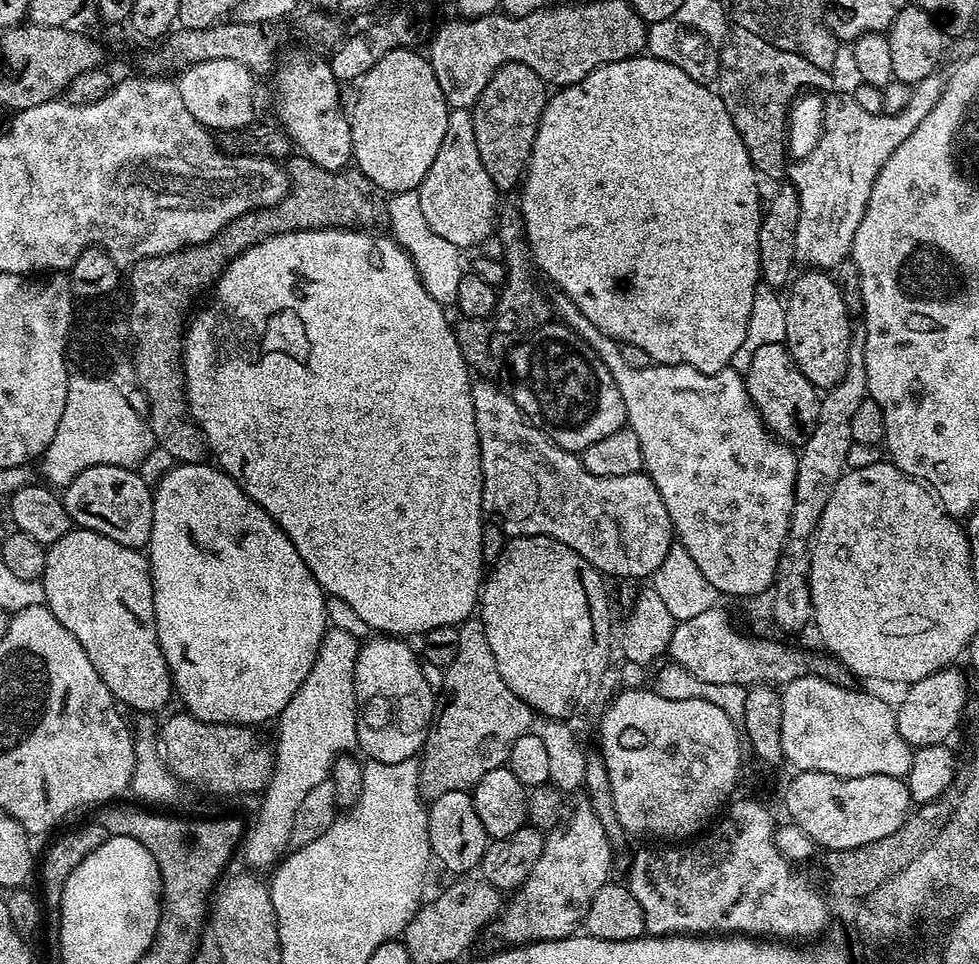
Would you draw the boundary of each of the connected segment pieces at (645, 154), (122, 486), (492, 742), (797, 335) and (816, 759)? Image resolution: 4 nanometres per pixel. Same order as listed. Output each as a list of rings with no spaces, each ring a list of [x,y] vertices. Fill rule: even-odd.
[[[647,54],[598,66],[586,74],[582,82],[563,85],[549,95],[548,105],[544,107],[518,199],[535,267],[541,273],[544,271],[559,291],[574,298],[574,306],[578,306],[578,310],[582,310],[602,334],[614,338],[619,345],[629,344],[646,350],[657,364],[689,364],[694,370],[714,374],[729,367],[738,346],[742,345],[756,284],[761,281],[758,230],[762,196],[760,200],[760,188],[756,185],[758,173],[752,156],[746,150],[722,98],[708,88],[711,87],[707,83],[690,78],[690,74],[678,70],[678,66]]]
[[[90,466],[63,489],[66,514],[77,528],[94,530],[114,538],[122,546],[147,549],[154,522],[153,489],[142,482],[139,471],[122,466]]]
[[[469,618],[459,625],[458,655],[444,674],[444,689],[438,696],[432,727],[418,756],[420,794],[428,802],[450,794],[450,790],[468,792],[475,788],[490,770],[507,765],[510,746],[534,728],[532,707],[522,702],[498,674],[494,650],[490,650],[484,624],[478,618]]]
[[[804,270],[804,273],[797,275],[791,281],[790,291],[786,296],[786,336],[784,344],[788,353],[794,358],[798,370],[806,374],[806,378],[817,390],[827,390],[838,382],[842,382],[842,374],[846,374],[848,355],[852,353],[853,317],[848,315],[846,302],[842,302],[842,294],[838,290],[835,279],[824,270]]]
[[[803,676],[802,678],[794,678],[794,682],[783,685],[782,691],[780,692],[780,701],[782,702],[782,750],[784,751],[784,759],[790,765],[793,764],[793,769],[799,770],[801,772],[821,772],[822,774],[834,774],[835,776],[841,776],[842,778],[862,778],[863,776],[873,776],[874,774],[882,774],[883,776],[898,776],[901,778],[907,777],[908,771],[910,770],[910,762],[912,761],[913,747],[907,744],[902,738],[902,734],[898,734],[898,722],[896,721],[896,713],[894,711],[893,705],[887,704],[880,696],[871,696],[868,692],[856,692],[855,687],[843,688],[838,686],[834,682],[822,679],[821,676]]]

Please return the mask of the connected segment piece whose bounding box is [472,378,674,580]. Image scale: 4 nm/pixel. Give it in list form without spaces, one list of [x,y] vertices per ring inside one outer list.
[[[476,378],[472,381],[474,422],[478,426],[478,442],[480,443],[480,457],[482,458],[482,478],[484,479],[482,502],[484,503],[485,513],[495,523],[500,525],[505,537],[552,536],[558,542],[570,546],[570,550],[582,554],[582,558],[586,558],[586,562],[593,564],[605,577],[629,576],[632,580],[640,580],[643,576],[646,576],[646,578],[651,577],[658,570],[659,566],[662,565],[667,552],[674,545],[674,533],[672,531],[672,523],[670,522],[670,514],[666,510],[666,502],[662,502],[662,494],[658,494],[654,482],[643,471],[635,472],[634,474],[622,474],[621,476],[595,476],[590,474],[590,470],[584,468],[583,459],[577,453],[567,452],[565,448],[559,448],[541,428],[528,423],[527,416],[512,401],[511,395],[505,389],[503,392],[496,383],[497,381],[492,378]]]

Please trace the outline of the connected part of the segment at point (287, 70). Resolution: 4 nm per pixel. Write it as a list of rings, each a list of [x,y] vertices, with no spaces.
[[[312,50],[304,51],[308,52],[290,53],[275,69],[275,119],[310,162],[322,166],[322,170],[342,172],[353,163],[352,121],[346,108],[340,105],[342,84],[334,78],[331,63],[320,57],[323,55]]]

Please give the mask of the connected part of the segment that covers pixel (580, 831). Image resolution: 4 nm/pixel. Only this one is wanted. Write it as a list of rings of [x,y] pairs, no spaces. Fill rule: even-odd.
[[[577,790],[567,797],[564,813],[558,822],[558,826],[554,826],[552,831],[547,833],[544,838],[544,845],[542,846],[542,855],[538,857],[538,863],[535,864],[534,870],[530,870],[530,878],[526,878],[526,882],[521,888],[515,889],[512,901],[503,905],[502,911],[490,925],[490,933],[492,932],[492,940],[496,946],[523,946],[525,944],[535,944],[538,940],[561,940],[567,936],[573,935],[583,925],[586,914],[590,910],[590,902],[594,902],[594,894],[598,894],[598,890],[602,890],[602,886],[609,883],[612,872],[612,851],[614,845],[608,840],[606,830],[602,828],[599,822],[594,807],[591,806],[590,798],[584,790]]]

